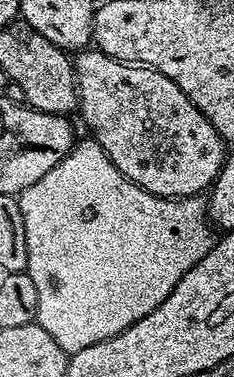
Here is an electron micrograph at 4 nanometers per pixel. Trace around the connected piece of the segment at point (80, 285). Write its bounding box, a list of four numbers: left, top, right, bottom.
[17,140,213,355]

